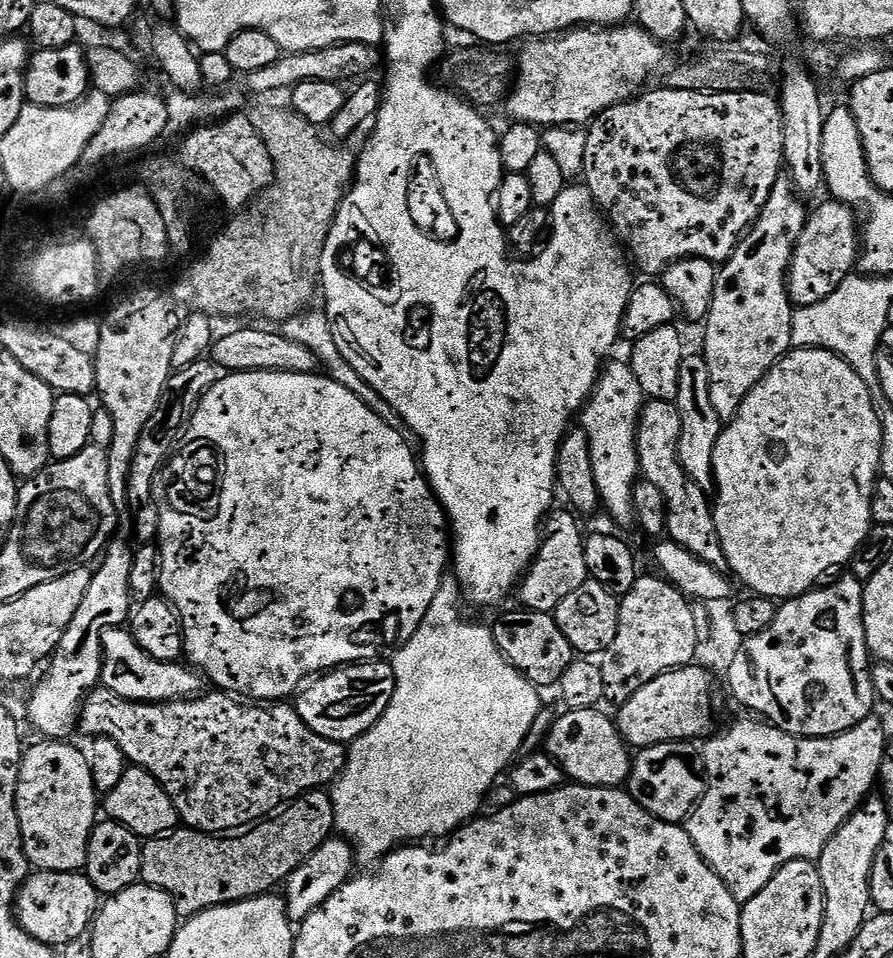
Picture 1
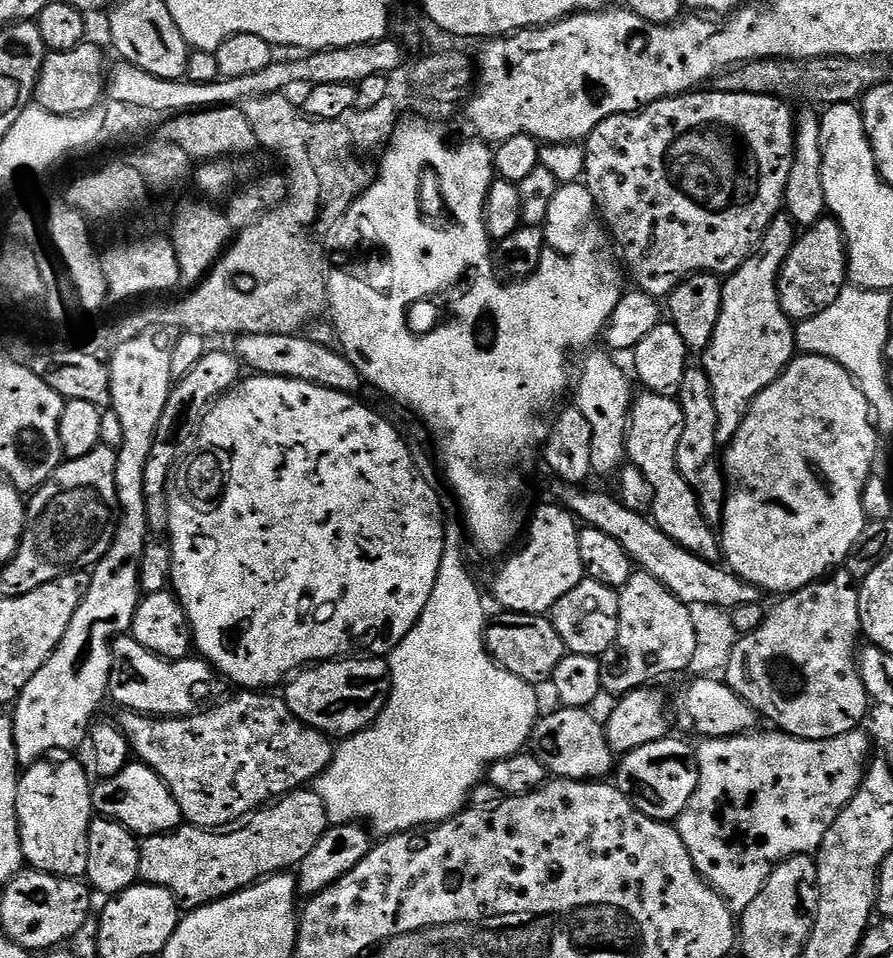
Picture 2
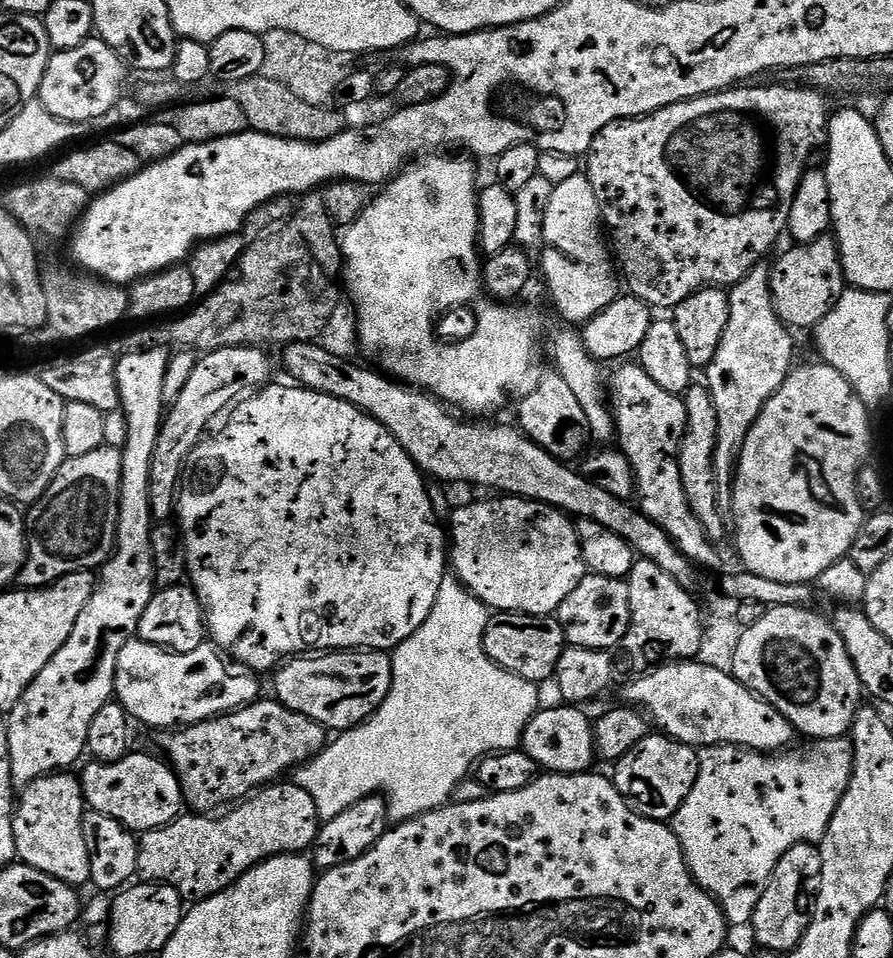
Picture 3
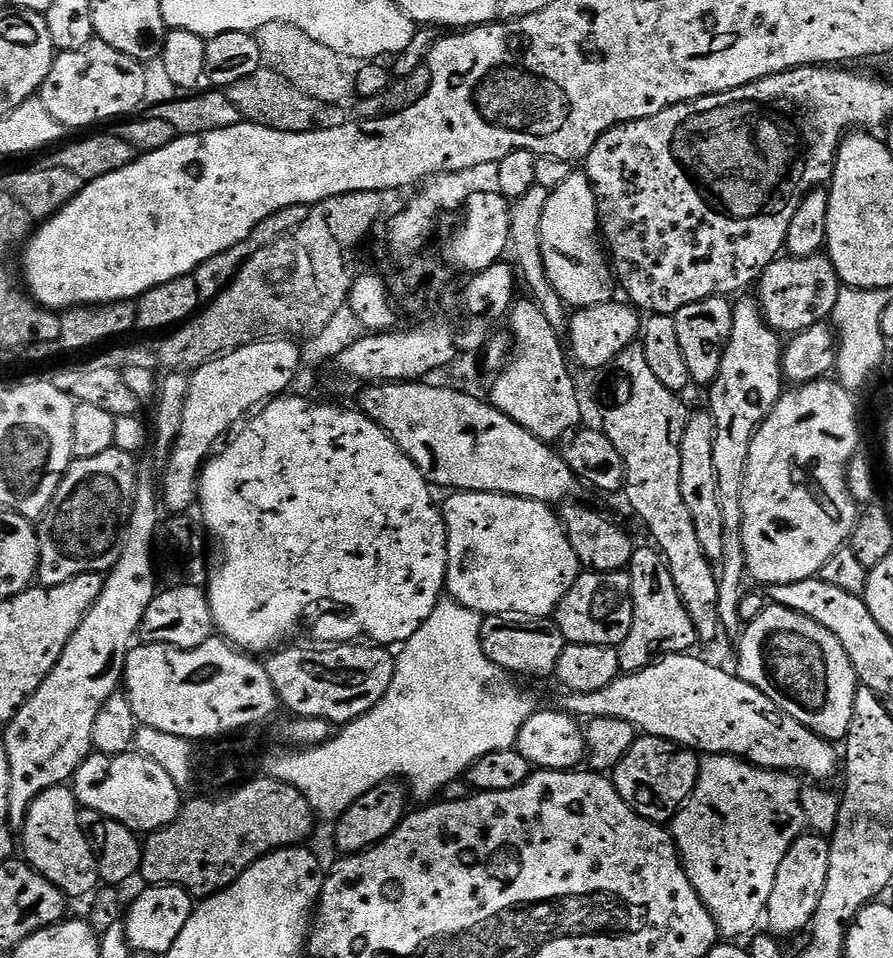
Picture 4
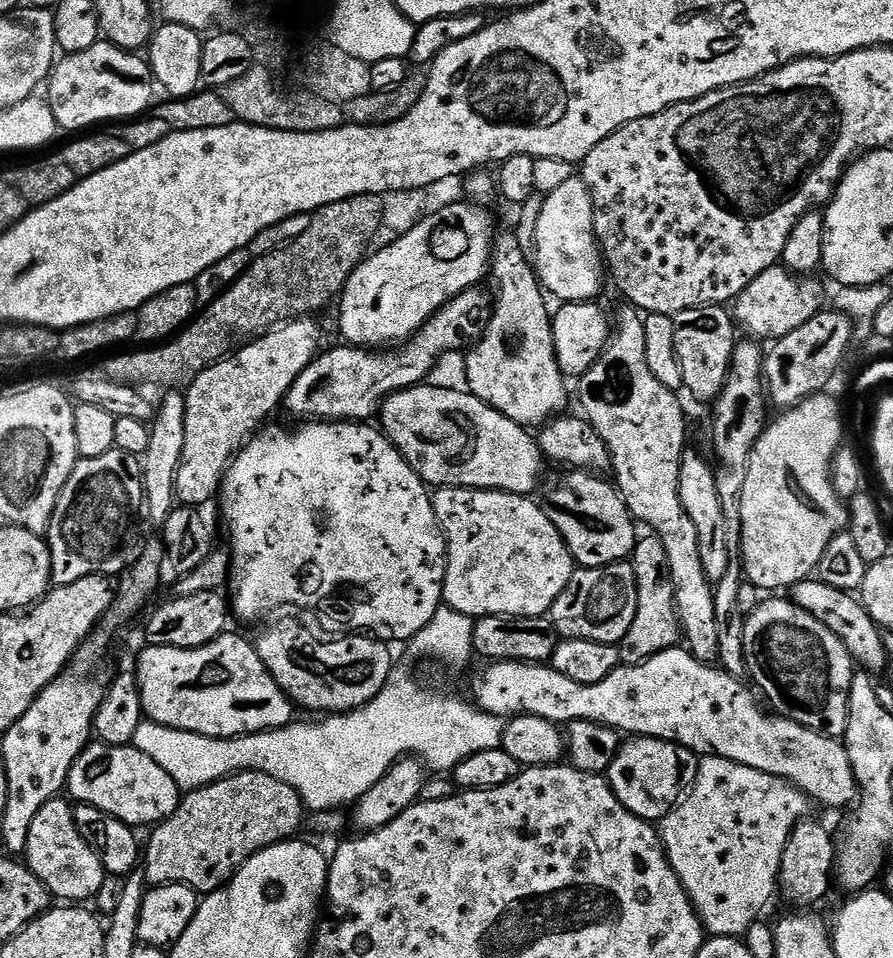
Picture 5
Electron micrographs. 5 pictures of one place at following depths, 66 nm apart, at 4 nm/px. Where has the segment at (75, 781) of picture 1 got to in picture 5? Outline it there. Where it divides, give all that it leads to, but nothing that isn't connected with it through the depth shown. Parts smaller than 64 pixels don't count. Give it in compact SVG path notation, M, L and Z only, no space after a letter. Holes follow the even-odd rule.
M67 799L46 802L30 826L30 838L23 850L28 869L48 888L60 902L88 902L98 895L106 873L98 854L78 834L76 813Z

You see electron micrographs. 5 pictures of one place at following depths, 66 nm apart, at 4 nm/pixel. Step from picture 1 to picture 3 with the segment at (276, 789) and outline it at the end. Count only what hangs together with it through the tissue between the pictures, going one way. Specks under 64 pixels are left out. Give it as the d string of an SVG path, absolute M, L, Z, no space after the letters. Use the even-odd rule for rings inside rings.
M261 698L255 700L253 704L245 704L235 712L229 712L226 716L203 720L200 724L189 724L179 730L168 730L161 736L164 737L160 740L159 751L166 757L167 763L172 765L172 771L180 779L185 805L196 814L212 814L225 806L243 801L253 795L254 790L287 777L284 776L287 772L288 775L295 773L297 768L311 762L330 743L329 729L314 722L314 718L306 718L306 714L290 710L275 698L269 700Z

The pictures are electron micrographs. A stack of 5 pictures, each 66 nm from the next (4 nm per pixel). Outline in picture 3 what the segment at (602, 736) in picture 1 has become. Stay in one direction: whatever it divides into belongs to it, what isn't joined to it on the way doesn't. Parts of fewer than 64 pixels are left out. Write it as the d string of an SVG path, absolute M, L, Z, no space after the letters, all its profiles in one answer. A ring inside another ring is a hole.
M560 706L564 708L541 707L526 726L524 739L522 741L522 751L530 754L534 758L537 769L548 774L571 774L574 772L586 772L593 767L592 763L597 763L596 739L592 733L593 721L588 721L588 716L583 707L580 706Z

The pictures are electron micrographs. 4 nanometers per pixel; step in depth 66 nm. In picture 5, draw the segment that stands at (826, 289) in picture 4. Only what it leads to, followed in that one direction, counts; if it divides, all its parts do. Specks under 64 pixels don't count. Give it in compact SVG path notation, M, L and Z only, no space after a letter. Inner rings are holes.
M783 266L767 268L742 290L742 294L734 301L734 320L741 329L749 332L749 337L757 341L775 342L781 340L790 330L798 330L798 326L810 322L822 311L820 304L824 300L824 292L816 278L805 278L800 274L793 274Z

